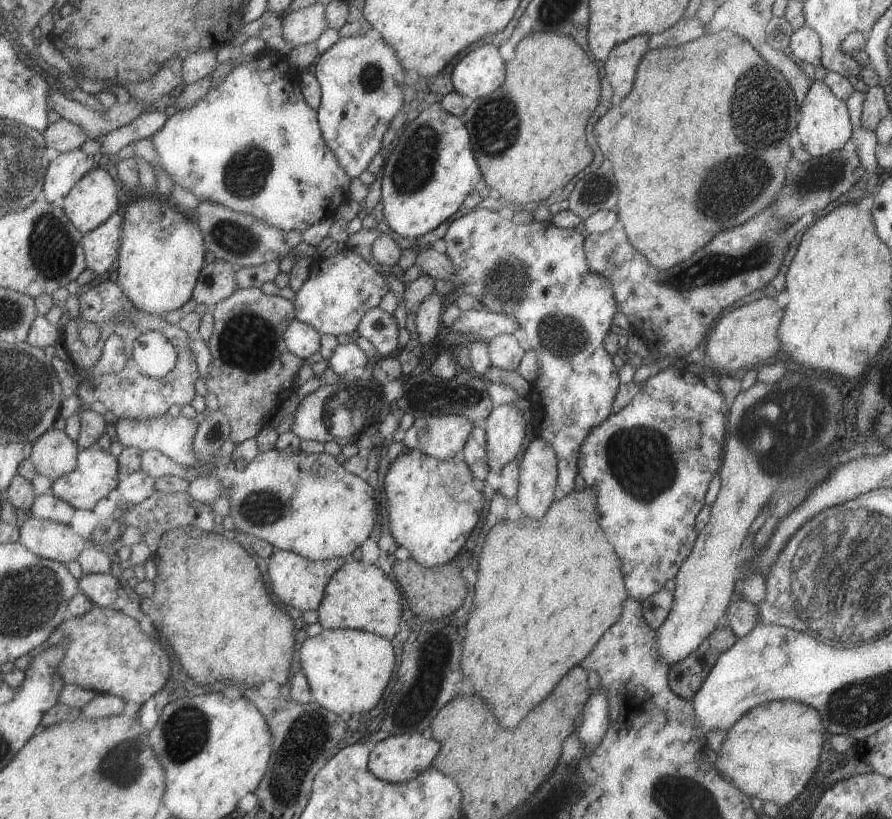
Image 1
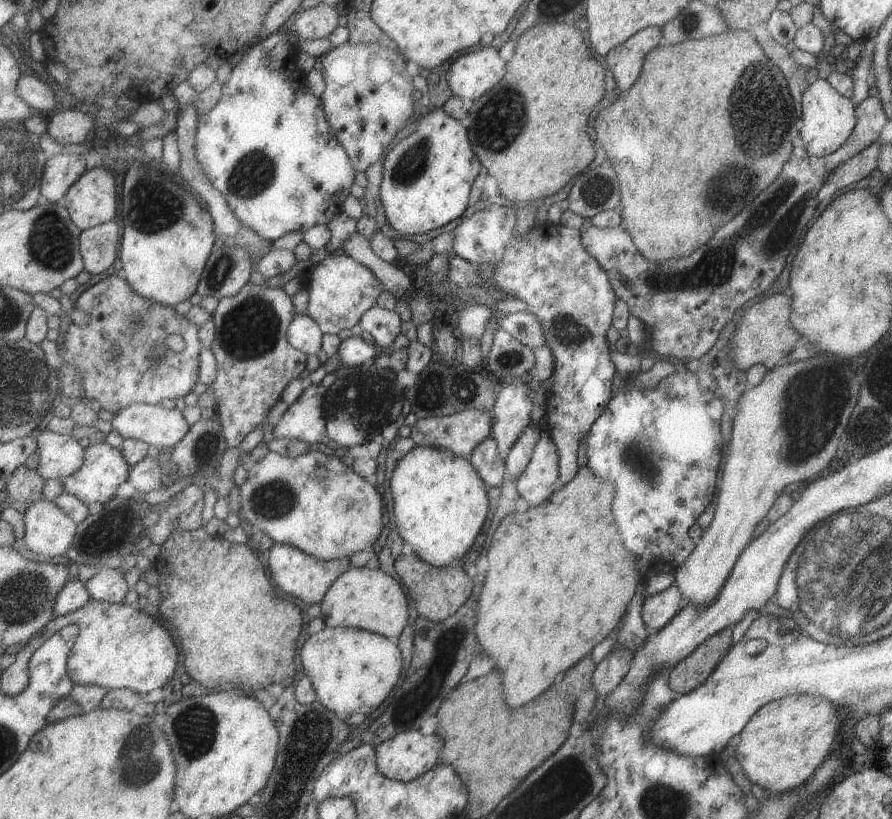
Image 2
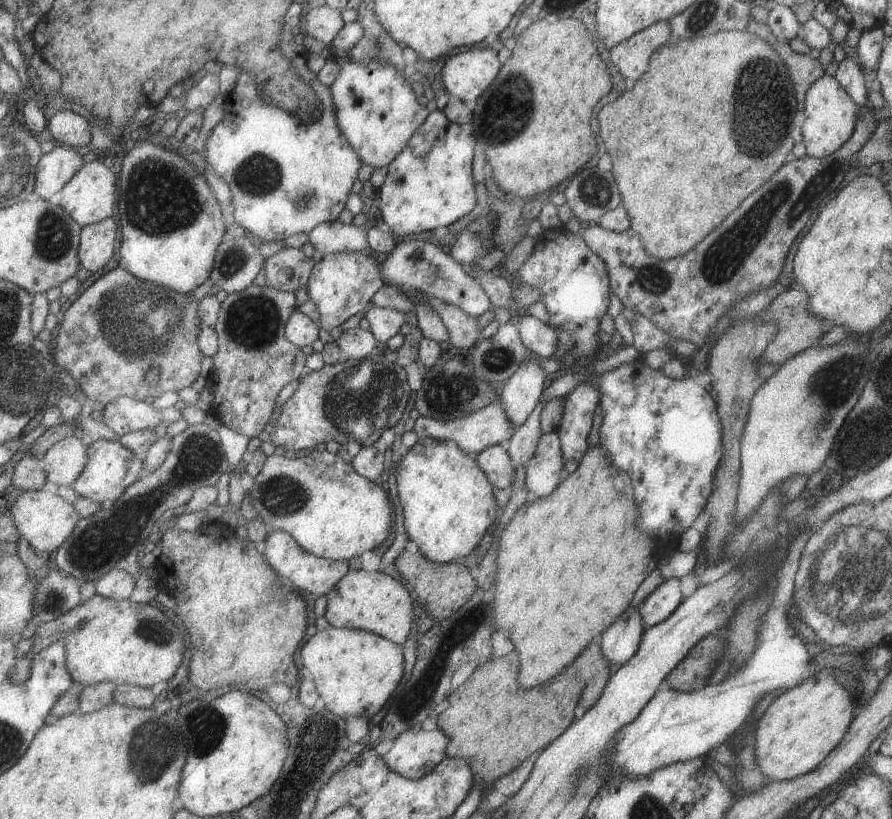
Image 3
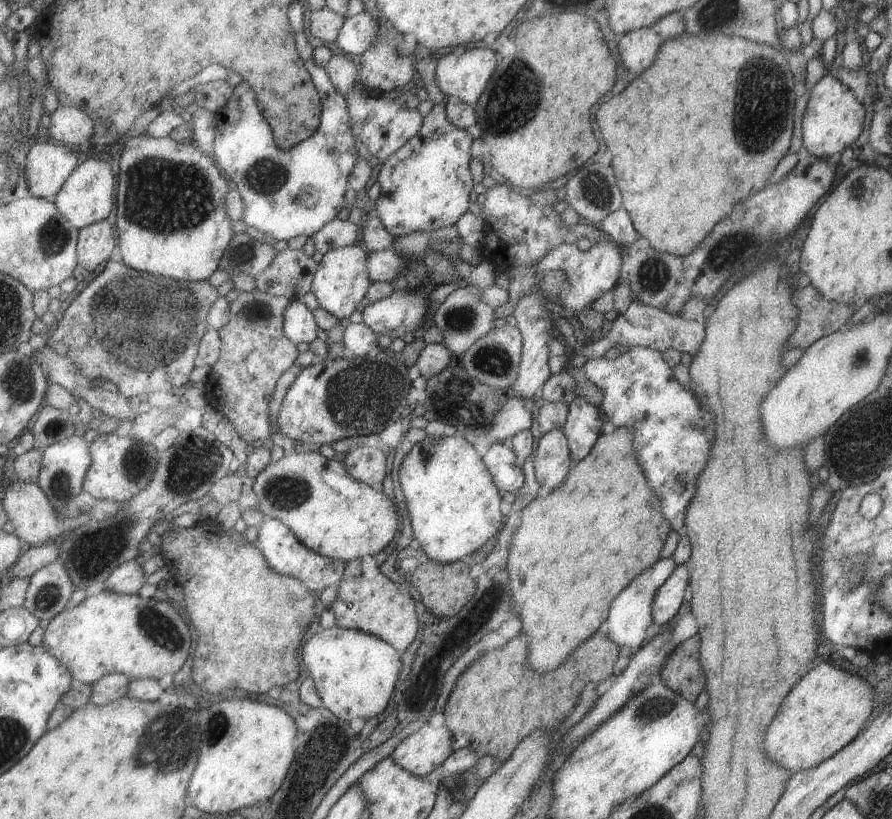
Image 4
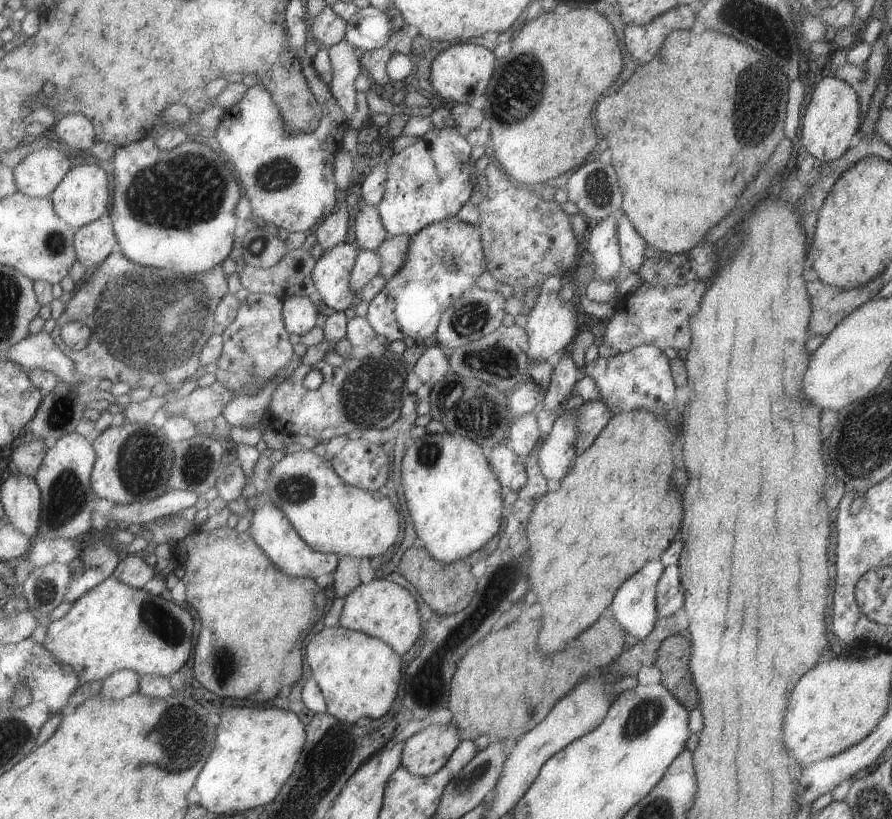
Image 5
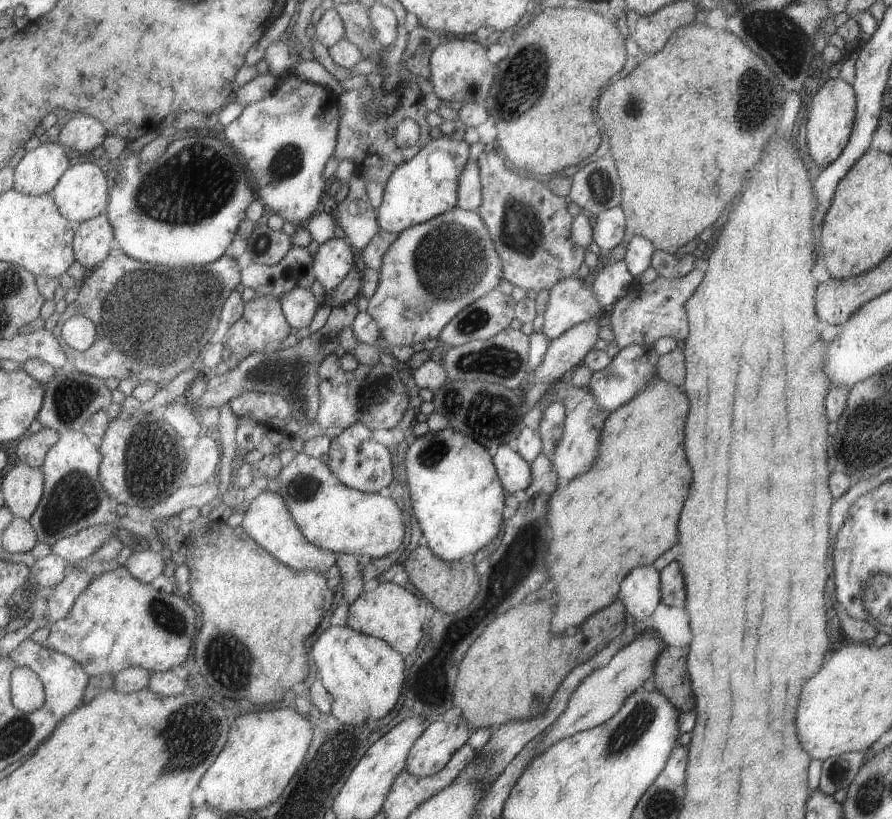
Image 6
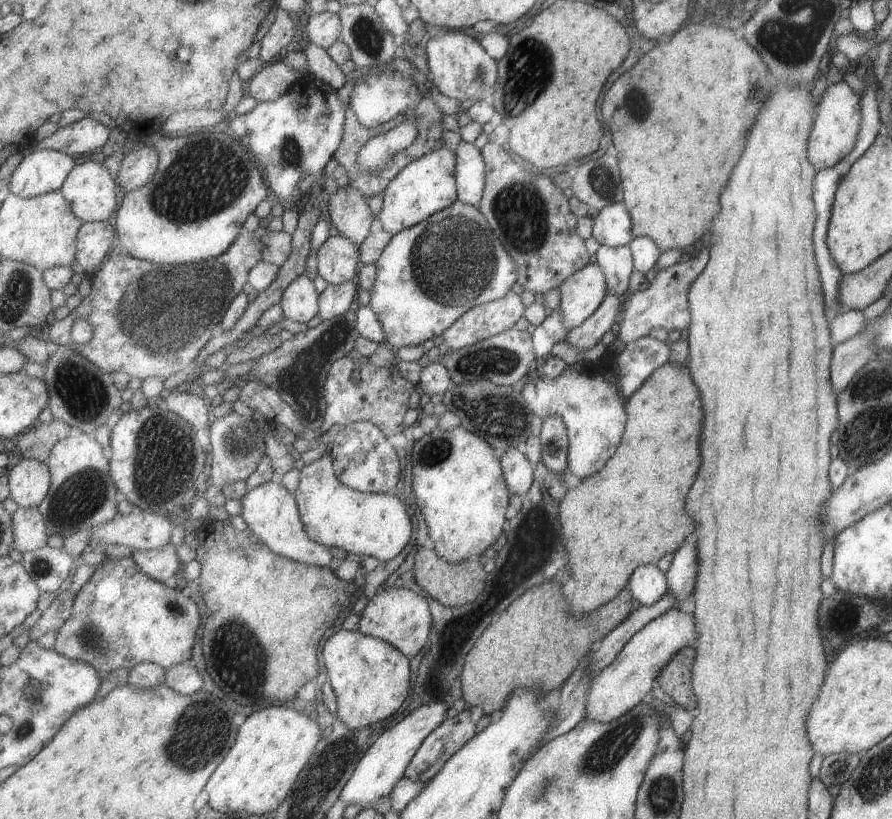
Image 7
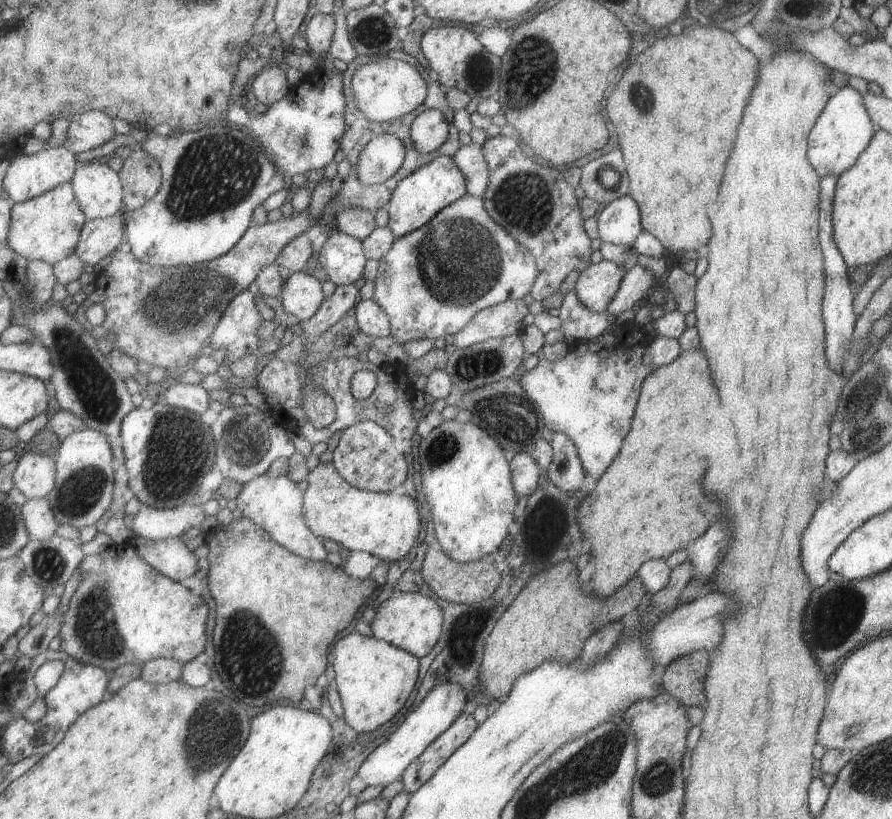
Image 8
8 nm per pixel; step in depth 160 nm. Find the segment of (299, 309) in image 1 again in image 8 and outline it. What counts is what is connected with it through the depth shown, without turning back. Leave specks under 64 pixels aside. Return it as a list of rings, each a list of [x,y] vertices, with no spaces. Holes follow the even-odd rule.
[[[338,230],[327,239],[318,261],[335,285],[355,285],[364,279],[368,255],[364,241]]]

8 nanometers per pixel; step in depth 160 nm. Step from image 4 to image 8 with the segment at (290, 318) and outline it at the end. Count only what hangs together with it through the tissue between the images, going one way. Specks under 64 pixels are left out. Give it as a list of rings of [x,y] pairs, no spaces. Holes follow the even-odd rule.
[[[295,271],[284,284],[281,304],[285,312],[291,313],[303,322],[313,318],[325,300],[323,283],[303,271]]]

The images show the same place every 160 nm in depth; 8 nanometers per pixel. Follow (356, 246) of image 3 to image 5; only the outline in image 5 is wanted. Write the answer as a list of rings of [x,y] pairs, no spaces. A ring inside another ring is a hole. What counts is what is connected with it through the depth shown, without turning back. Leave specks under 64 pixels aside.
[[[343,205],[335,213],[331,213],[322,223],[315,228],[318,242],[324,250],[333,248],[349,240],[351,218],[349,209]]]

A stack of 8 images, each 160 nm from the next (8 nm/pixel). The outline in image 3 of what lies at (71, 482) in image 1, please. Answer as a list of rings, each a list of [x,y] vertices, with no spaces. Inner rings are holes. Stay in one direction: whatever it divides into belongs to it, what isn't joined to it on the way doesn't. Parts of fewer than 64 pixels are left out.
[[[98,438],[88,447],[89,464],[77,479],[73,488],[77,494],[104,503],[105,500],[117,502],[125,491],[145,476],[145,456],[134,453],[120,440]]]

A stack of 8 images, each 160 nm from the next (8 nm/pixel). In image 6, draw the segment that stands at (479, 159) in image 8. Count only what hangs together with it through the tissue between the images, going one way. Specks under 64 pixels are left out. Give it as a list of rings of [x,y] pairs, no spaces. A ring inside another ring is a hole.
[[[469,158],[459,180],[458,205],[465,210],[478,212],[484,199],[479,160]]]

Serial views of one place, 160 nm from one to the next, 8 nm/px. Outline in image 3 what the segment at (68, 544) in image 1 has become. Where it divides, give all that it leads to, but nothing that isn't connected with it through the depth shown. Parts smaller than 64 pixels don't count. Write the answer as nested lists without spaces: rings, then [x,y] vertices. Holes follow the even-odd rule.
[[[45,490],[23,491],[12,504],[10,510],[18,526],[20,536],[29,542],[29,546],[45,556],[57,550],[77,528],[82,516],[72,502]]]

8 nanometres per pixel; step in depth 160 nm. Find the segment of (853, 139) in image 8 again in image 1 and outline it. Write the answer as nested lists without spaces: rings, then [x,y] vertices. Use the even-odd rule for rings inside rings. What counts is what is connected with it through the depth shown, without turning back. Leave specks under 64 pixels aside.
[[[813,80],[799,107],[799,121],[794,131],[799,135],[802,149],[811,157],[821,157],[840,150],[852,132],[846,102],[831,94],[822,81]]]

